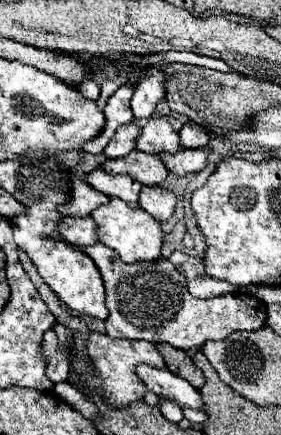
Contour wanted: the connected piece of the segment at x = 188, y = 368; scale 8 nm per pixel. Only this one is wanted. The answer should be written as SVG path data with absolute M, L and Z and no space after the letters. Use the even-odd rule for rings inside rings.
M158 343L156 349L158 349L158 353L164 357L166 369L170 369L172 373L184 377L184 379L186 379L192 387L196 387L196 389L200 389L200 387L204 385L204 375L202 375L202 371L192 363L192 359L190 359L184 351L180 351L180 349L176 349L176 347L170 347L168 343Z

